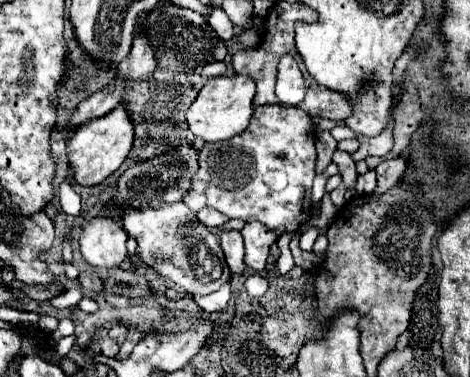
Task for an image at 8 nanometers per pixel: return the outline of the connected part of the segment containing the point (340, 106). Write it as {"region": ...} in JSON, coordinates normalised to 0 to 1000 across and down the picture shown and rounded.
{"region":[[[645,183],[645,204],[653,220],[653,252],[636,273],[645,294],[653,294],[662,310],[691,310],[709,321],[730,321],[747,305],[747,263],[738,252],[721,252],[721,241],[704,241],[696,231],[679,231],[657,194]]]}

